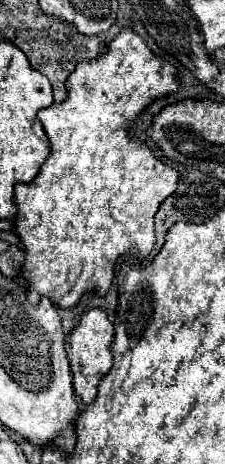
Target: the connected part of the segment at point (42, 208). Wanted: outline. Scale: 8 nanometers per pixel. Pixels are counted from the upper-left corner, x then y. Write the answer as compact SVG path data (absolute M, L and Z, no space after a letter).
M122 28L118 32L118 36L110 42L108 50L94 58L94 60L82 60L78 62L76 70L68 76L66 80L66 88L68 88L68 98L60 104L52 104L44 110L38 112L38 118L50 138L50 144L52 144L52 154L48 156L46 164L42 164L38 176L28 182L28 184L16 184L16 202L20 206L20 212L16 216L16 232L24 244L24 250L26 250L26 262L24 262L24 268L22 268L22 278L28 282L28 298L32 304L38 304L40 296L42 294L48 294L50 300L56 304L56 306L62 306L62 308L70 308L74 304L78 304L80 296L88 290L96 290L100 294L106 294L106 290L112 286L112 280L114 280L114 264L116 260L122 256L122 254L137 254L137 258L144 258L152 252L154 248L154 242L156 242L156 236L154 236L154 214L158 212L162 200L166 200L170 194L176 192L176 184L178 184L178 172L164 164L162 160L158 160L152 150L148 146L142 144L142 140L138 138L132 138L130 136L130 124L158 98L164 98L168 94L174 94L180 90L180 74L174 66L170 66L170 62L166 60L160 60L150 48L148 44L144 42L144 38L140 38L134 30L130 28Z

